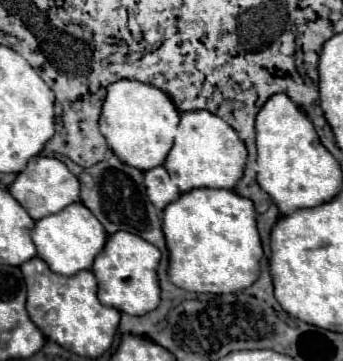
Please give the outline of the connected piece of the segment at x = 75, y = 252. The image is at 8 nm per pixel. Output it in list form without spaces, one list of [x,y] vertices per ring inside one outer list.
[[[74,202],[56,214],[48,214],[48,216],[36,220],[36,224],[32,228],[32,242],[38,248],[38,256],[54,272],[58,272],[62,276],[74,276],[80,270],[90,270],[94,258],[104,248],[106,238],[108,238],[108,234],[104,232],[104,226],[80,202]]]

